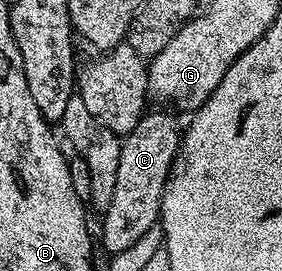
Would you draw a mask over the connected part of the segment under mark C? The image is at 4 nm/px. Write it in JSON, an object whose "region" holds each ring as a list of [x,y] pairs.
{"region":[[[152,109],[144,113],[143,119],[121,141],[121,164],[117,164],[117,185],[113,192],[113,201],[107,210],[102,211],[103,246],[111,254],[123,254],[131,250],[147,233],[156,229],[161,208],[161,196],[165,192],[167,178],[171,174],[171,165],[179,151],[181,122],[174,118],[174,113],[166,114],[163,110]]]}

